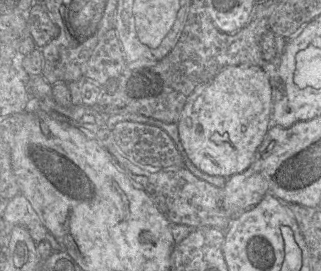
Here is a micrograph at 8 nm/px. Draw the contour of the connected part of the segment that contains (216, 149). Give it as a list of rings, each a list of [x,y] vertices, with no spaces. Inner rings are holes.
[[[230,66],[189,96],[178,122],[184,150],[202,172],[230,178],[246,171],[272,124],[273,90],[260,66]]]

